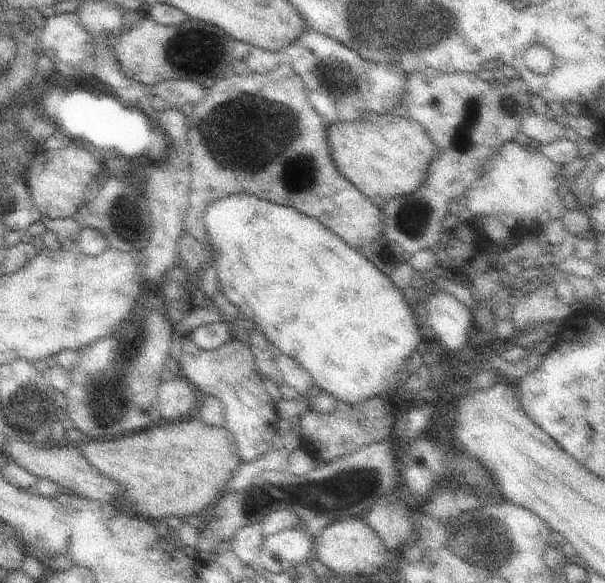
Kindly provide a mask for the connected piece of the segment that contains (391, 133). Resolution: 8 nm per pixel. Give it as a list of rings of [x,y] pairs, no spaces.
[[[365,113],[359,119],[327,123],[329,155],[341,177],[345,177],[367,199],[403,197],[425,185],[429,161],[437,155],[437,145],[425,135],[419,123],[407,117]]]

